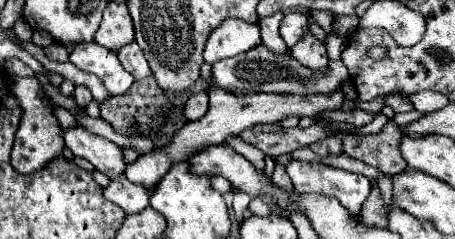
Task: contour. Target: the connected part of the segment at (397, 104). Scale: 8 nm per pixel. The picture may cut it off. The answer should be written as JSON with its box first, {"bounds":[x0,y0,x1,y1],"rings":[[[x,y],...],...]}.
{"bounds":[384,94,414,112],"rings":[[[390,94],[390,96],[386,96],[386,98],[384,98],[384,104],[390,106],[394,112],[410,112],[410,110],[414,108],[412,102],[410,102],[408,98],[400,96],[400,94]]]}

